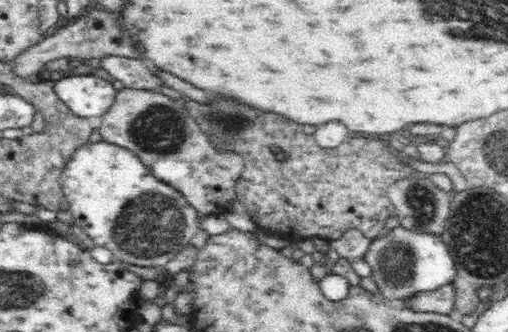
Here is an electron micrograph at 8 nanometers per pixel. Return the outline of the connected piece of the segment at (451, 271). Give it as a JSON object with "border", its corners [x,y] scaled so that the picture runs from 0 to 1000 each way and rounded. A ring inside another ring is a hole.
{"border":[[[793,681],[736,717],[709,786],[730,795],[730,837],[744,864],[742,886],[766,904],[793,907],[821,877],[864,870],[888,855],[896,834],[896,795],[872,711],[864,717],[844,702],[805,699]]]}

